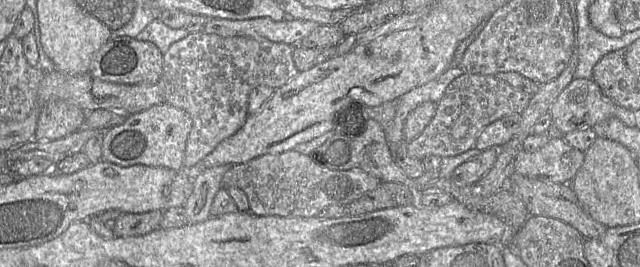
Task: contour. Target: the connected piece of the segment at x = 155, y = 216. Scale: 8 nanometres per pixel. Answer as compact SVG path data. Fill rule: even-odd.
M154 210L144 213L122 213L115 223L117 237L142 236L161 229L165 212L166 210Z

